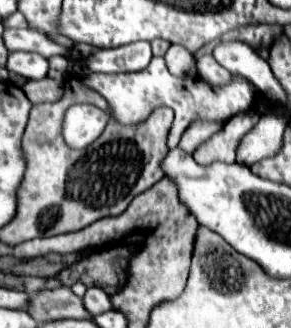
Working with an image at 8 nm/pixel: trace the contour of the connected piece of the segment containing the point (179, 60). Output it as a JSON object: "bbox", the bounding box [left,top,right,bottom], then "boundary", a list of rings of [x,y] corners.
{"bbox":[165,45,197,77],"boundary":[[[171,45],[169,51],[167,51],[167,55],[165,55],[165,61],[167,61],[169,71],[171,71],[175,77],[185,77],[185,75],[189,75],[189,73],[191,73],[191,75],[197,73],[193,55],[191,55],[185,47],[181,47],[181,45]]]}

